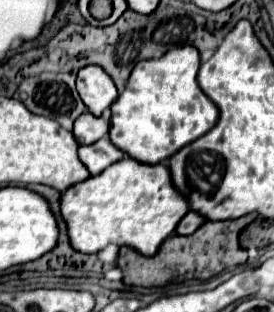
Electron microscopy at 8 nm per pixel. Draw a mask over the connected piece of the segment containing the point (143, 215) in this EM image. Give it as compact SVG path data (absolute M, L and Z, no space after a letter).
M124 157L116 161L100 175L88 177L86 181L76 183L74 187L62 193L62 217L68 223L70 243L76 251L82 251L82 253L98 253L106 245L116 243L116 245L134 247L142 255L154 255L160 249L160 245L176 231L180 219L188 211L190 211L188 199L174 187L168 165L164 163L148 165L132 157Z

